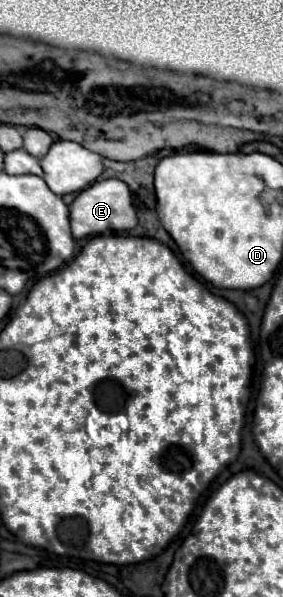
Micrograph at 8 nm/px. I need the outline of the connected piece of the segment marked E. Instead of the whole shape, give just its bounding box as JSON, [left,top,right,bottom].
[69,178,137,240]

